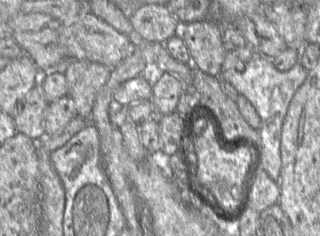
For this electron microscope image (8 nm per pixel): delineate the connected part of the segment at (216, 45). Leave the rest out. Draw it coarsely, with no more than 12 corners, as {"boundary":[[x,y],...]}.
{"boundary":[[213,20],[181,24],[191,64],[219,76],[227,53]]}

